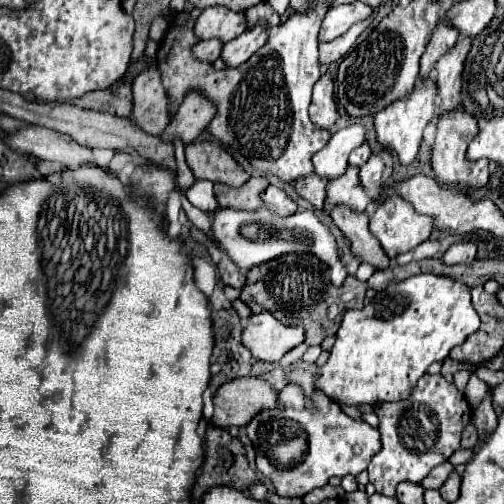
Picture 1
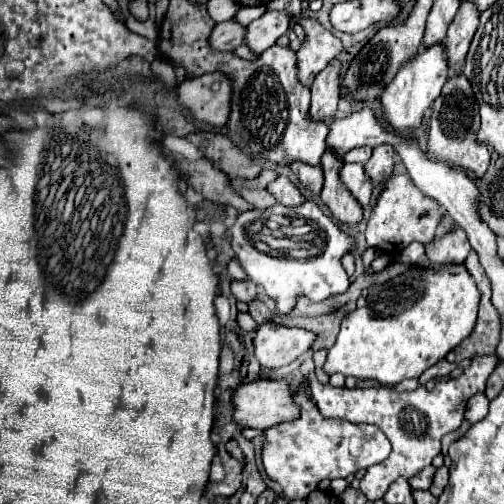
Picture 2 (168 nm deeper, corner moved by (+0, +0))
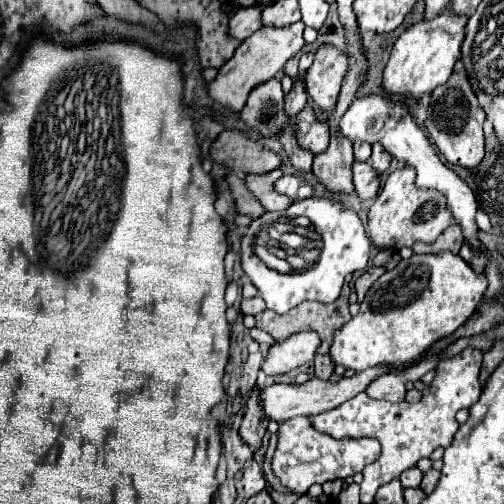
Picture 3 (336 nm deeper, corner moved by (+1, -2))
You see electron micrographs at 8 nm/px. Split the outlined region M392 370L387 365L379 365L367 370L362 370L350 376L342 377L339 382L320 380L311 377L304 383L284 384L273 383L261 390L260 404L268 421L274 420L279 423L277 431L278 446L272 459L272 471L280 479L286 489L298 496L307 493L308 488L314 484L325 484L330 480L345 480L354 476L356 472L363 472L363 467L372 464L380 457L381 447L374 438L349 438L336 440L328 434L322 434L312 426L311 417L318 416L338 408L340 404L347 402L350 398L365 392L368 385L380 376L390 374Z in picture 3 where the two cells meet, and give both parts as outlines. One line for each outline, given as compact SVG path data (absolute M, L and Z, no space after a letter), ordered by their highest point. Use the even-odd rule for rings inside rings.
M379 365L362 370L354 374L354 376L350 376L350 378L342 377L339 382L334 384L329 380L320 380L320 378L316 377L311 377L310 380L304 383L284 384L276 382L261 390L259 394L260 404L263 408L263 414L268 418L268 421L274 420L282 424L282 422L287 422L291 418L298 416L311 418L338 408L340 404L347 402L350 398L365 392L368 385L374 382L374 380L390 373L392 373L392 370L387 365Z
M298 416L282 422L277 431L278 446L272 459L272 471L286 489L298 496L307 493L314 484L325 484L330 480L345 480L356 472L363 472L363 467L372 464L380 457L381 447L374 438L349 438L336 440L328 434L322 434L312 426L311 418Z

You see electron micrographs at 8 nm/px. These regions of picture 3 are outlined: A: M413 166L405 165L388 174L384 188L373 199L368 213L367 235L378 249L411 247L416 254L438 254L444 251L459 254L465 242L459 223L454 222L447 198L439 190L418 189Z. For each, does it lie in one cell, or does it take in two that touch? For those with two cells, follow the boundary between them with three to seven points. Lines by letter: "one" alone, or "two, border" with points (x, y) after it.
A: two, border (453, 222), (432, 241), (416, 241), (410, 246)

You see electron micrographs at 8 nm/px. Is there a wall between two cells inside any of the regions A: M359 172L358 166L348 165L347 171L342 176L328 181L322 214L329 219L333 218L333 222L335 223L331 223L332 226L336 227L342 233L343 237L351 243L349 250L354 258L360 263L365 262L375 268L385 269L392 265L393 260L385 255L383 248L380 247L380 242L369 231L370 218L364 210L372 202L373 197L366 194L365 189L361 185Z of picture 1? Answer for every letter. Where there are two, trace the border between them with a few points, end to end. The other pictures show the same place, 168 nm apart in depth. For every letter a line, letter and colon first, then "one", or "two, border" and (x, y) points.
A: two, border (363, 212), (347, 205), (336, 204), (330, 210), (328, 217)

